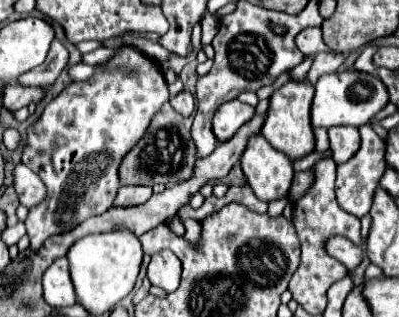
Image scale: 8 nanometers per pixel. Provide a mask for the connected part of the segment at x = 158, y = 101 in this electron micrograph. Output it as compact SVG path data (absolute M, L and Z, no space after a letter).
M122 46L86 82L68 84L40 118L26 128L22 164L46 184L46 200L30 208L26 230L36 250L46 238L76 228L82 220L106 212L120 188L118 168L122 156L146 136L150 120L170 100L168 84L154 58L136 46Z

